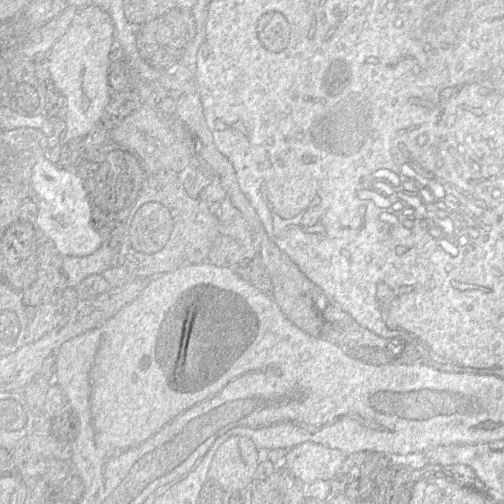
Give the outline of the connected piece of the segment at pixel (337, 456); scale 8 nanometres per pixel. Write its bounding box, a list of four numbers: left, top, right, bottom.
[284,442,346,485]

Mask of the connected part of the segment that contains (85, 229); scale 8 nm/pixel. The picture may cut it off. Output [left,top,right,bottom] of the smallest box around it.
[30,157,101,257]

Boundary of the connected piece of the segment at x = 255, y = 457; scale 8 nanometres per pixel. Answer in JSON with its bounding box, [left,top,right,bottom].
[208,436,263,491]

